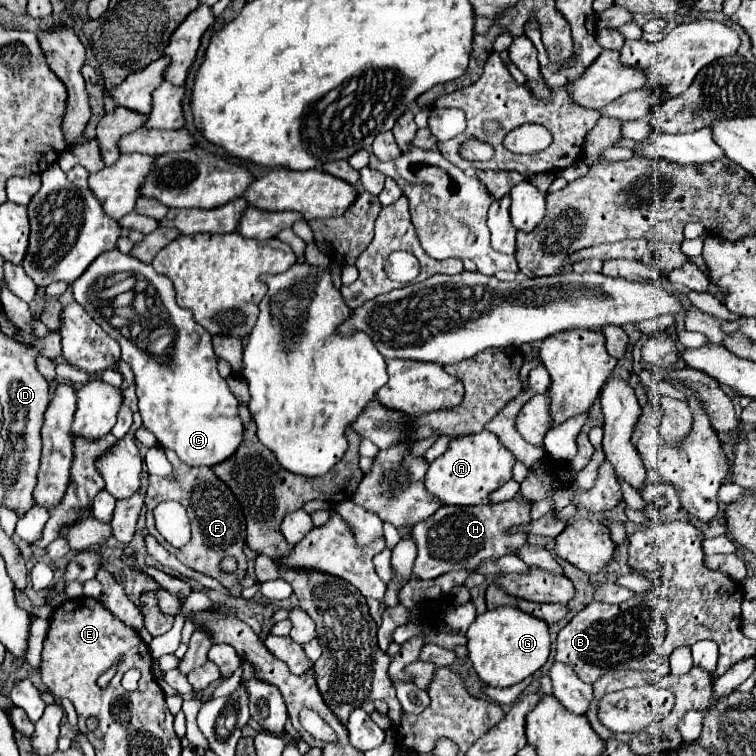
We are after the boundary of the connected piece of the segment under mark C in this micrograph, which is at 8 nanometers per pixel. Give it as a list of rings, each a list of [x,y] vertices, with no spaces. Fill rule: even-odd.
[[[118,249],[98,255],[94,263],[90,263],[88,271],[84,271],[74,283],[74,299],[88,311],[88,315],[110,335],[114,337],[122,347],[122,361],[126,361],[132,367],[134,379],[136,379],[136,395],[138,395],[138,411],[142,417],[142,423],[148,431],[152,431],[158,439],[158,443],[166,449],[176,451],[176,455],[190,467],[214,467],[226,459],[230,459],[244,435],[242,421],[238,417],[238,399],[228,389],[226,381],[216,371],[216,355],[212,351],[210,333],[194,321],[194,315],[190,309],[178,307],[174,299],[174,287],[170,285],[170,279],[158,275],[152,265],[142,263],[130,255],[120,253]],[[116,273],[136,273],[138,277],[146,277],[146,281],[156,289],[160,301],[164,301],[164,307],[170,315],[170,321],[176,327],[176,339],[162,355],[148,355],[144,349],[136,347],[130,339],[122,337],[104,317],[102,313],[92,307],[88,295],[92,285],[100,279],[108,279]]]

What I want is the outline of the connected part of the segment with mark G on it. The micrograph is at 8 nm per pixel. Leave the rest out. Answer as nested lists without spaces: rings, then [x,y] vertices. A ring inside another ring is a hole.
[[[496,607],[476,617],[466,631],[468,657],[476,675],[490,687],[512,687],[538,671],[550,655],[548,625],[514,607]]]

